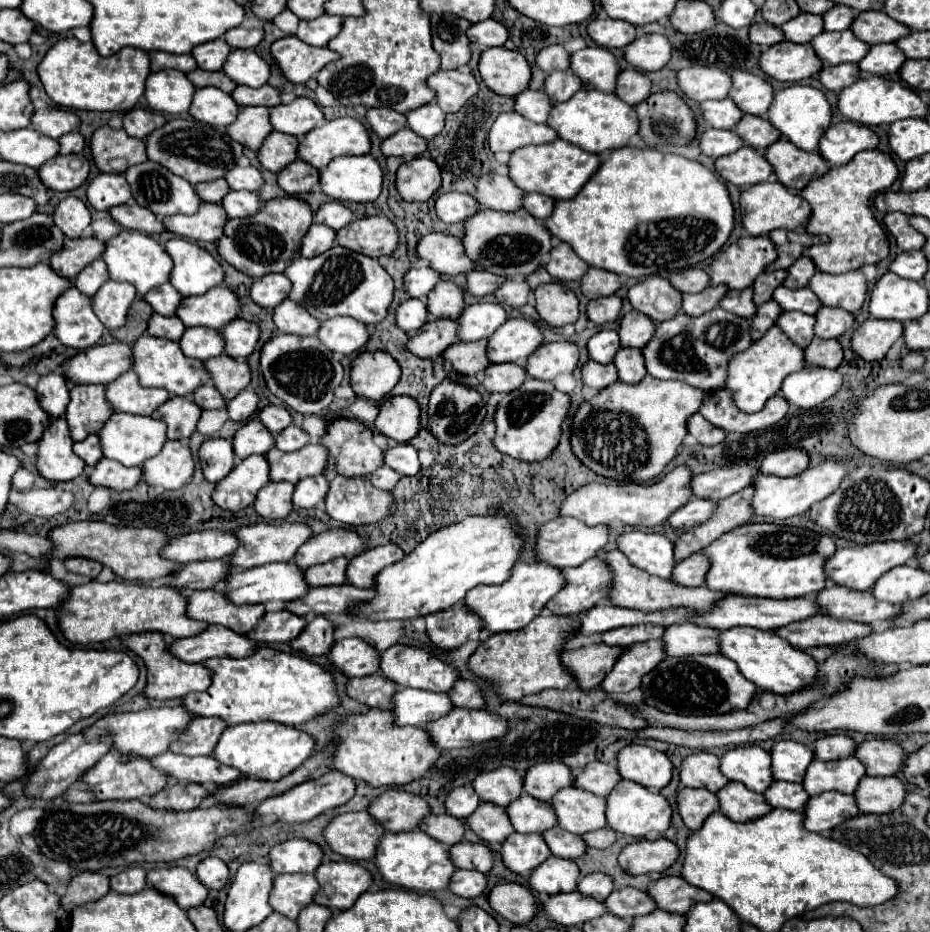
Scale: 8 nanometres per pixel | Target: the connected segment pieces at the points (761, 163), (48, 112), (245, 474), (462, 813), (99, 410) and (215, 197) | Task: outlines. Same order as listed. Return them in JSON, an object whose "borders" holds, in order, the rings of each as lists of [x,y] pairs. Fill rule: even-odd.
{"borders":[[[[742,146],[738,152],[722,156],[716,160],[716,172],[736,186],[754,186],[758,182],[768,180],[774,172],[772,164],[764,158],[762,152],[750,146]]],[[[44,108],[44,110],[36,110],[30,128],[38,130],[40,134],[46,134],[50,138],[60,138],[68,132],[78,130],[80,126],[80,118],[64,108]]],[[[250,456],[238,462],[230,476],[226,476],[212,494],[212,500],[224,510],[242,510],[252,506],[262,486],[270,482],[270,464],[264,456]]],[[[472,786],[454,788],[446,800],[446,812],[454,818],[468,818],[480,804],[480,798]]],[[[104,384],[72,386],[66,420],[76,442],[84,440],[88,434],[98,434],[112,414],[114,408],[106,398]]],[[[220,178],[220,180],[214,180],[214,182],[202,182],[202,184],[196,186],[196,190],[198,190],[202,200],[220,202],[230,192],[230,186],[224,182],[224,178]]]]}

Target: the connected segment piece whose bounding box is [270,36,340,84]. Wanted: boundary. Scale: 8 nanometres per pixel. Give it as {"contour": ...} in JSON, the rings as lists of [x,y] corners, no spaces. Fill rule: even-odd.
{"contour":[[[286,36],[272,44],[272,56],[276,58],[284,76],[294,84],[308,82],[328,62],[338,60],[340,54],[330,48],[316,48],[302,42],[298,36]]]}

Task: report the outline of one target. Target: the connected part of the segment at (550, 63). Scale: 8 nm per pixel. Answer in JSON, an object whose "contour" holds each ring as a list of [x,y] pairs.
{"contour":[[[554,44],[540,50],[540,54],[536,56],[536,64],[548,74],[554,70],[566,70],[570,68],[570,54],[564,50],[564,46]]]}

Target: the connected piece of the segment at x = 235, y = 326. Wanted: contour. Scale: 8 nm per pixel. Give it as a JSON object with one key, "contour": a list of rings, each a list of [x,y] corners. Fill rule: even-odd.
{"contour":[[[236,318],[222,330],[222,336],[226,340],[226,354],[232,358],[248,358],[258,344],[260,328],[254,322]]]}

